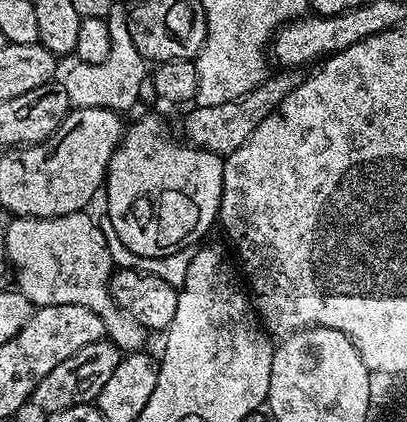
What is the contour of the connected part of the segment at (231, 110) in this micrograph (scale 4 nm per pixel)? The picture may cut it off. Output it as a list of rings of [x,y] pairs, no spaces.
[[[286,68],[274,72],[265,75],[264,81],[254,86],[250,94],[218,106],[193,107],[193,112],[188,112],[184,116],[183,139],[196,148],[205,148],[225,158],[234,150],[241,148],[250,138],[252,131],[274,110],[278,110],[282,101],[304,81],[305,77],[300,68]]]

